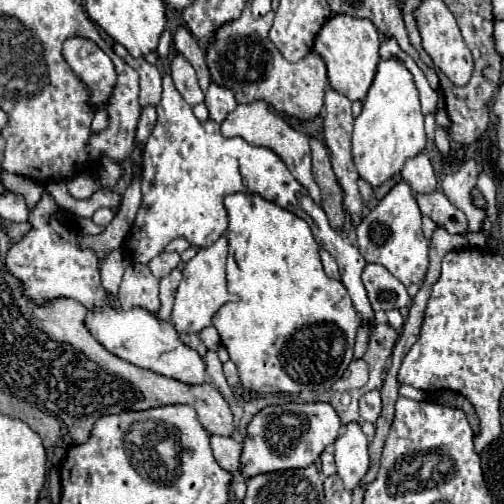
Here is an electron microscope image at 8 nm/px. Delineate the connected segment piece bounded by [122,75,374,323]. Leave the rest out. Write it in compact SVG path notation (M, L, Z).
M164 75L162 87L162 99L156 107L158 121L152 129L150 139L146 141L144 151L144 199L134 219L132 231L124 239L124 253L136 263L150 263L150 259L160 255L164 247L176 237L184 237L194 247L208 247L228 227L224 197L232 193L258 193L262 199L280 205L282 209L302 217L310 225L318 245L338 261L342 283L352 297L360 321L372 323L374 311L368 303L360 279L366 265L364 257L360 255L358 247L342 239L330 227L324 209L314 203L308 191L290 175L284 161L274 151L266 147L254 147L242 137L222 137L218 123L212 119L200 123L192 107L176 91L170 75Z

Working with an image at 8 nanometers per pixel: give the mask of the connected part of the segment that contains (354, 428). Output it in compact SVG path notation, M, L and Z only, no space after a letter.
M350 423L350 425L346 425L346 429L342 431L342 435L336 439L334 447L336 447L338 477L344 481L344 487L346 487L348 491L352 491L352 489L362 481L362 477L364 477L366 471L368 471L368 441L366 441L366 435L362 433L362 429L360 429L358 423Z

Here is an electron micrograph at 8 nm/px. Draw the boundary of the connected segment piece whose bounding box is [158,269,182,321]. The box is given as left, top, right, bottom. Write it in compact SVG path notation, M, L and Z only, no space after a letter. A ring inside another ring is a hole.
M174 269L170 275L160 279L160 303L162 303L162 307L158 311L158 317L162 321L170 321L170 313L172 313L172 305L174 305L174 295L176 295L176 289L180 285L180 279L182 279L180 269Z

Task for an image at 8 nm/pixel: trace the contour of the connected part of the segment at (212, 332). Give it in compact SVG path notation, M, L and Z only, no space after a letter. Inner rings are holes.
M210 325L210 327L204 327L202 331L200 331L200 339L204 341L204 345L208 347L208 349L212 349L212 351L216 351L218 349L218 345L220 345L220 335L218 335L218 331Z

